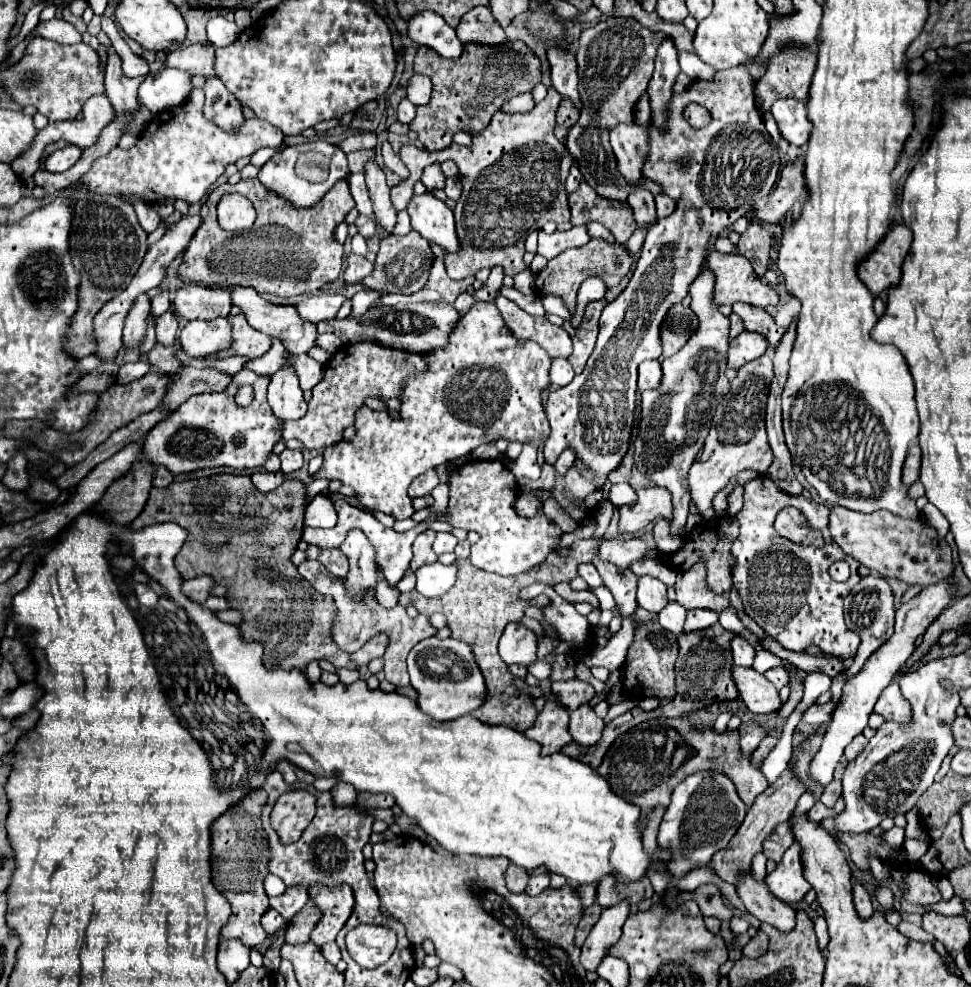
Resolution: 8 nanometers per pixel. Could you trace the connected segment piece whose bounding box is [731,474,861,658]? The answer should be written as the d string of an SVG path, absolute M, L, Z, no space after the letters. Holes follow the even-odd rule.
M759 474L757 478L749 480L745 484L743 498L743 508L735 514L739 536L733 540L731 556L735 560L733 584L737 586L745 604L745 612L787 650L797 652L807 650L809 646L817 646L827 654L853 658L859 646L859 636L845 626L843 598L861 580L857 574L859 562L849 554L845 556L845 552L841 552L837 542L833 542L829 536L829 508L823 508L817 502L809 502L803 496L791 496L783 492L771 478L767 478L767 474ZM785 506L799 508L811 526L823 530L825 544L819 548L803 546L779 536L773 522L779 510ZM837 560L847 560L851 566L851 576L843 584L835 582L827 572L829 566Z

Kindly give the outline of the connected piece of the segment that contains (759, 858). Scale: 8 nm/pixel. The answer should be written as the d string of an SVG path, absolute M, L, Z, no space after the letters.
M759 852L757 856L753 856L753 874L757 880L763 880L765 878L765 864L767 864L767 858L763 852Z

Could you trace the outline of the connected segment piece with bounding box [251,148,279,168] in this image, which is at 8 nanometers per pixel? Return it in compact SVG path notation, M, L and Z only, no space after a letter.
M259 148L259 152L251 156L251 164L257 166L257 168L261 168L261 166L263 166L271 156L275 156L277 152L279 152L277 148Z

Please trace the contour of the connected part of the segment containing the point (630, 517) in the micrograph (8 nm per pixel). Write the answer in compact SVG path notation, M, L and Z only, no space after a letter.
M663 486L653 488L641 488L639 490L639 502L635 506L621 506L619 508L619 532L621 534L635 534L637 530L643 530L649 522L655 518L667 518L671 516L673 504L671 504L671 492Z

